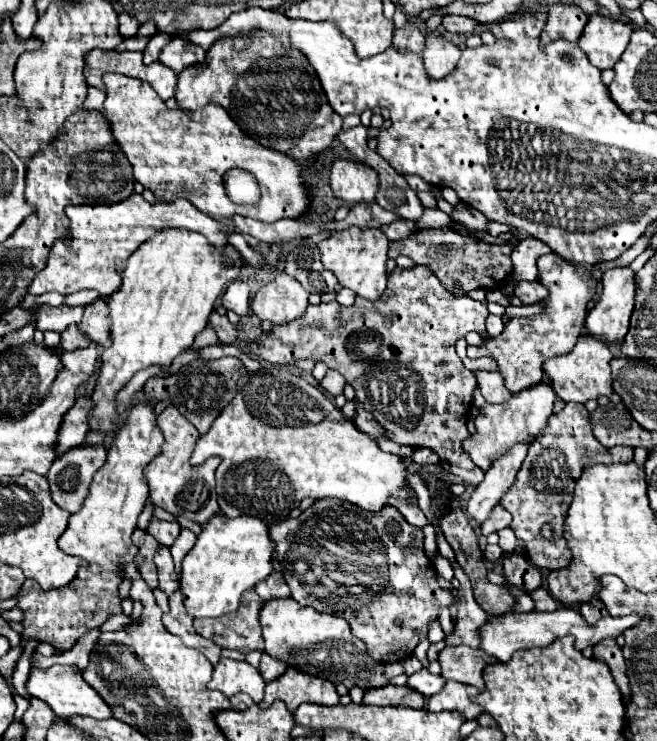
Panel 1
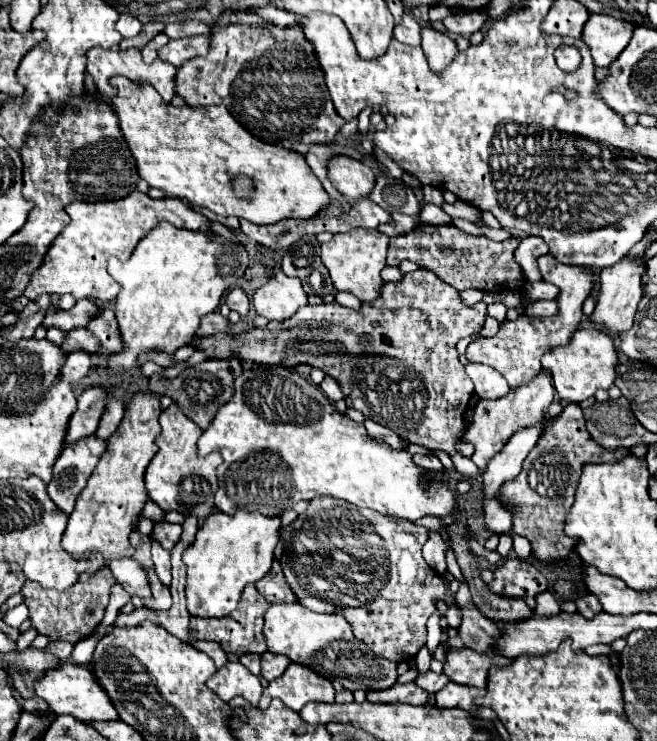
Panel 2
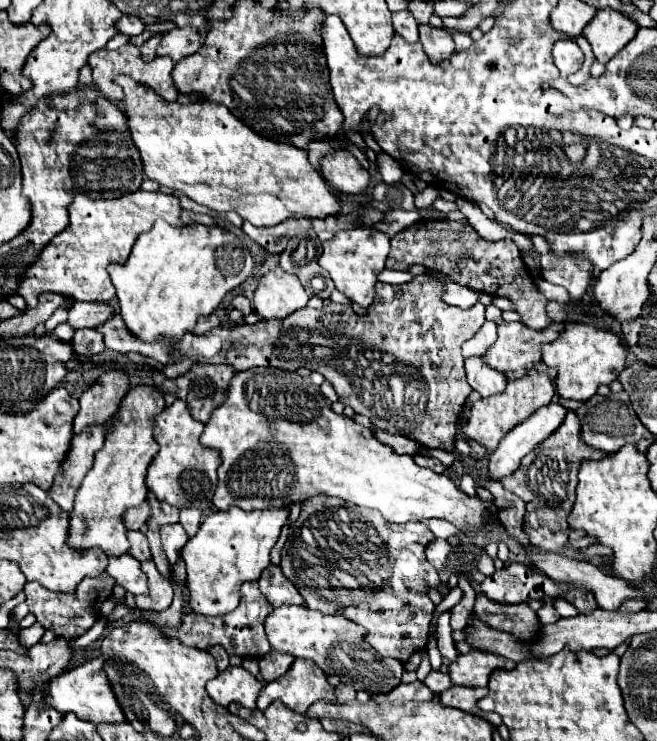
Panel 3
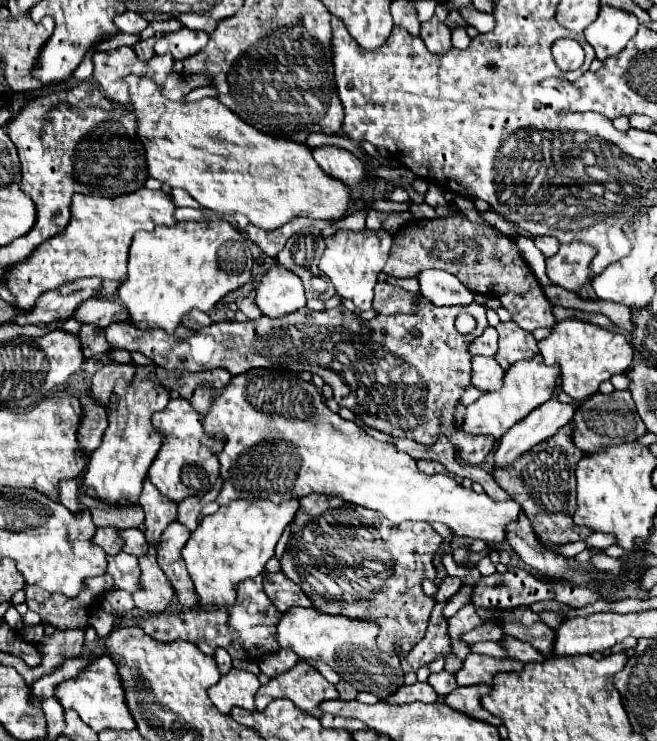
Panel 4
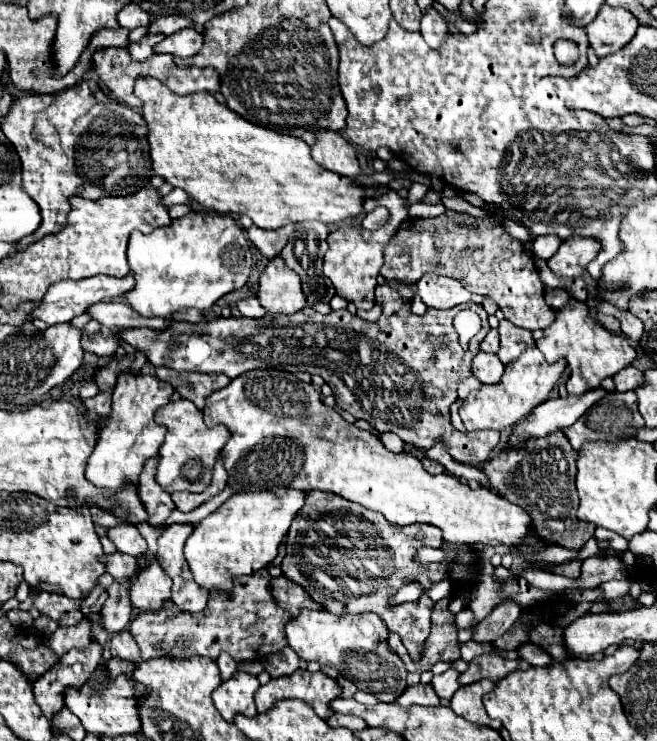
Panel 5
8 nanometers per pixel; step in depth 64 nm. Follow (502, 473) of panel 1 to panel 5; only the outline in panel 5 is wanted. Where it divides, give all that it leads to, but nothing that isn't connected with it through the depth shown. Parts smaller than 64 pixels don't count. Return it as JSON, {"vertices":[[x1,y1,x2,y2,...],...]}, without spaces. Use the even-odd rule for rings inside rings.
{"vertices":[[600,386,580,396,564,396,564,398,550,398,540,408,532,410,512,432,508,444,520,444,528,440,528,436,548,436,554,430,562,430,572,426,592,404,604,398,608,392]]}

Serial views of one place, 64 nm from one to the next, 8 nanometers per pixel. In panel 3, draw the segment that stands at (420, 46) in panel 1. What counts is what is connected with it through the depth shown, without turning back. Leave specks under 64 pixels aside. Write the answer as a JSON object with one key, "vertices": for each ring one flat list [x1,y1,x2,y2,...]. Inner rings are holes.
{"vertices":[[408,8,394,12,392,14,392,22,394,22,394,30,404,36,404,40,408,42,416,42,418,40,418,22,414,20,412,12]]}

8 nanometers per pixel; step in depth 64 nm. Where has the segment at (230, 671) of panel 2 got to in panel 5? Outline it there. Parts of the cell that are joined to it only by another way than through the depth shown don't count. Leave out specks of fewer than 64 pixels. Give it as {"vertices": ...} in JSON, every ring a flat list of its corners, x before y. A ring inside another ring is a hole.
{"vertices":[[236,672,232,680,222,682,220,688,216,688,212,694,220,716,226,722,234,722,236,714,244,714,248,718,256,716,258,712,254,704,254,692,258,688,260,688,258,678,246,672]]}

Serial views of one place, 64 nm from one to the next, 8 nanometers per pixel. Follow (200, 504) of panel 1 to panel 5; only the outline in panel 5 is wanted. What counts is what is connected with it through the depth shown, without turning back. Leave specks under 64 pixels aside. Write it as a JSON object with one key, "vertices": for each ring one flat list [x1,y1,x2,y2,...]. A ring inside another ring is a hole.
{"vertices":[[176,400,168,402,164,408,156,410,156,422,168,428,166,440,160,448,160,464,156,480,160,486,164,486,166,492,202,492,210,486,212,480,212,468,216,462,216,456,224,448,224,444,230,438,230,432,224,424,206,426,202,418,202,410,198,410,190,400]]}

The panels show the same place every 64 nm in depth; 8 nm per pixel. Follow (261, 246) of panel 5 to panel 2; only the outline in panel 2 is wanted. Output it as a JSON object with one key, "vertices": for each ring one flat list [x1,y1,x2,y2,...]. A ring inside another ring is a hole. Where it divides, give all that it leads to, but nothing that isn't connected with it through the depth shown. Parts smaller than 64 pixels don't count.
{"vertices":[[240,220,240,230,248,238,256,240,258,244,262,244,270,250,284,250,292,242,302,240,306,236,304,226,306,226,304,220,284,220,284,222,276,222,274,226,268,226,268,228,256,226,248,220]]}

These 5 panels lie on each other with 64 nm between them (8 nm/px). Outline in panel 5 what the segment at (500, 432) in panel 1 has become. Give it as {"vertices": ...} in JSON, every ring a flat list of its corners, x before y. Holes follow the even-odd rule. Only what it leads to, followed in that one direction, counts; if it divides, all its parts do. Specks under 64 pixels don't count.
{"vertices":[[528,348,522,352,516,360,506,364,506,372,498,384,480,386,478,390,470,392,470,396,460,406,460,418,466,426,466,430,478,430,478,428,492,428,492,430,504,430,522,418,526,418,538,404,546,402,552,388,556,386,558,378,566,370,566,360,558,360,554,364,546,362,544,354,538,348]]}

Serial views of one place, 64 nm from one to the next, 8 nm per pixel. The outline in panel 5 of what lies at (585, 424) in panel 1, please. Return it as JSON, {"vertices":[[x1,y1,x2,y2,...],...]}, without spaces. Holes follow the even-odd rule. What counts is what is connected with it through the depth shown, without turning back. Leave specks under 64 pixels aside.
{"vertices":[[552,432,544,438,530,438,518,448,506,448,482,466,488,478,488,488,530,512,540,532,552,532,556,542,570,550,580,550,593,537,596,526,576,518,576,458,578,452,568,444,562,432]]}

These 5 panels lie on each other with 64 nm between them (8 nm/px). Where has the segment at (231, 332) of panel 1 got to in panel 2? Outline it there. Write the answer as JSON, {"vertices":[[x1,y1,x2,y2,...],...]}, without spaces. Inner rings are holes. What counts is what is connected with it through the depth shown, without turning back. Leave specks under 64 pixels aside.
{"vertices":[[212,312,208,316,204,316,198,332,196,332,196,338,206,338,206,336,214,336,218,332,226,332,228,330,228,320,220,314,220,312]]}

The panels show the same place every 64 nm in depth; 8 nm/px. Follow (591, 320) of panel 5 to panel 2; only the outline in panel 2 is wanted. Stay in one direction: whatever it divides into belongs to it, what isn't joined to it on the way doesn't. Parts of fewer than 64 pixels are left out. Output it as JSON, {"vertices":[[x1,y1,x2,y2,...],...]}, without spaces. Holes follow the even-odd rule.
{"vertices":[[576,328,572,338,564,346,556,346,550,352,542,356,542,368,552,372,554,388,560,398,570,402,582,402,594,396,598,388,608,390,616,380,616,366,618,360,618,348,614,346,614,340,598,330,598,328]]}

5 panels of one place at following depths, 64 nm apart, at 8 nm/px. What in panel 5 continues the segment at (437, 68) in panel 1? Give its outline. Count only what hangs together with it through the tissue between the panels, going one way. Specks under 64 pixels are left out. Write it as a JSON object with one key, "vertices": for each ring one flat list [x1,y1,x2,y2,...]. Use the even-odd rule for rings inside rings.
{"vertices":[[430,6,430,8,424,12,422,20,420,20,420,34,424,36,426,44,432,46,432,48,436,48,438,44,442,44,446,32,448,32,448,24,446,24,444,16]]}

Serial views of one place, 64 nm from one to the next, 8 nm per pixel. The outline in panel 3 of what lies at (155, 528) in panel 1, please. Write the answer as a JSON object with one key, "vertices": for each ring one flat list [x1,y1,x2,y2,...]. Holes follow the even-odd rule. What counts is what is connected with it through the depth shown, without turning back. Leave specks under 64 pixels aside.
{"vertices":[[170,524,170,526,160,528,160,536,162,536,162,548,164,548,166,556,168,556,170,576,172,576,174,564,180,560,180,550,188,542,188,534,180,524]]}

